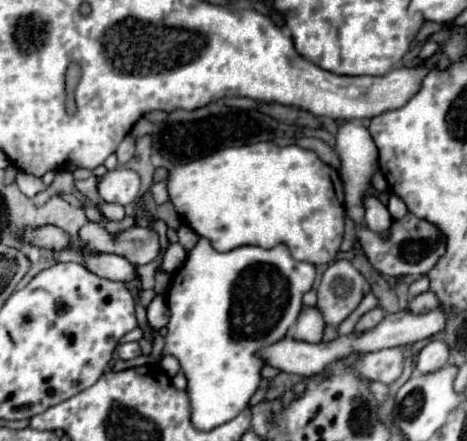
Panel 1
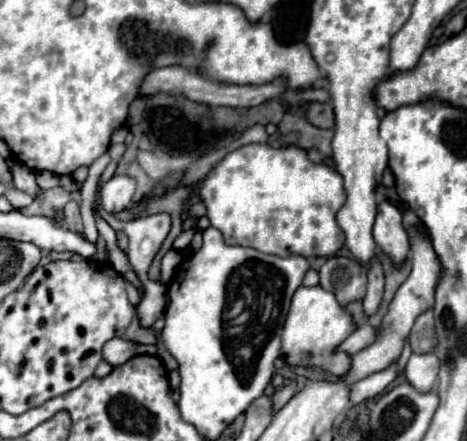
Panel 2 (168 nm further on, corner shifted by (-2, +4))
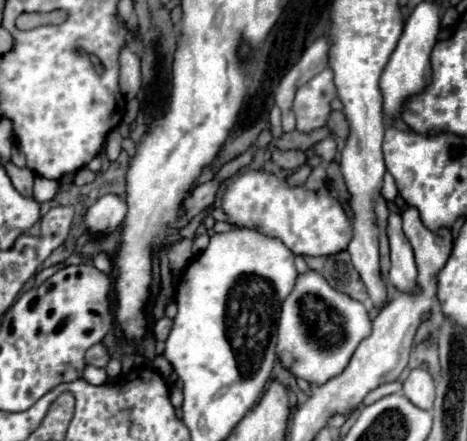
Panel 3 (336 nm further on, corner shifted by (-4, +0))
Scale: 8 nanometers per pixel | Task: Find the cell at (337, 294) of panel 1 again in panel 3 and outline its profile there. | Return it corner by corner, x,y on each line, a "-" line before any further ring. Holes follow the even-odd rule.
346,252
334,254
326,260
326,266
322,270
322,276
328,280
328,284
344,294
348,294
354,300
364,302
368,298
366,294
366,286
360,280
358,272
354,270
354,266
350,264
350,258

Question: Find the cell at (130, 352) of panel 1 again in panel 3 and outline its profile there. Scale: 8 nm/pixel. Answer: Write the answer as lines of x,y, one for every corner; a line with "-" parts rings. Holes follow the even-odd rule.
104,344
92,346
88,350
88,354
86,354
86,362
92,364
92,366
98,366
98,368
106,368
106,364
110,362
110,358
112,356
110,356
110,352
108,352
108,348

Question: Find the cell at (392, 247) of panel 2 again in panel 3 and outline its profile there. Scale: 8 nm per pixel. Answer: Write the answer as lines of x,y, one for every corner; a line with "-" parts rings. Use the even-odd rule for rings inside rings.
390,214
388,216
388,226
386,226
388,242
390,242
390,258
392,258
392,268
388,274
390,284
394,284
400,292
414,292
416,290
416,264
414,264
414,254
408,238
402,232
402,218
400,214

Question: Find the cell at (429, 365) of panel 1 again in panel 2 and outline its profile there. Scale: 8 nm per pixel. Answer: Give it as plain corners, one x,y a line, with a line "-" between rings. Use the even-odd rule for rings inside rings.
412,354
406,364
406,380
418,392
430,392
436,386
438,378
438,358
436,354

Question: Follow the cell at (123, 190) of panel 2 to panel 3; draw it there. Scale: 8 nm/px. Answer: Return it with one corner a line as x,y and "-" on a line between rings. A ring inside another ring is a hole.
106,194
94,206
88,208
86,230
96,234
108,234
124,220
126,212
128,212
128,204
122,196

